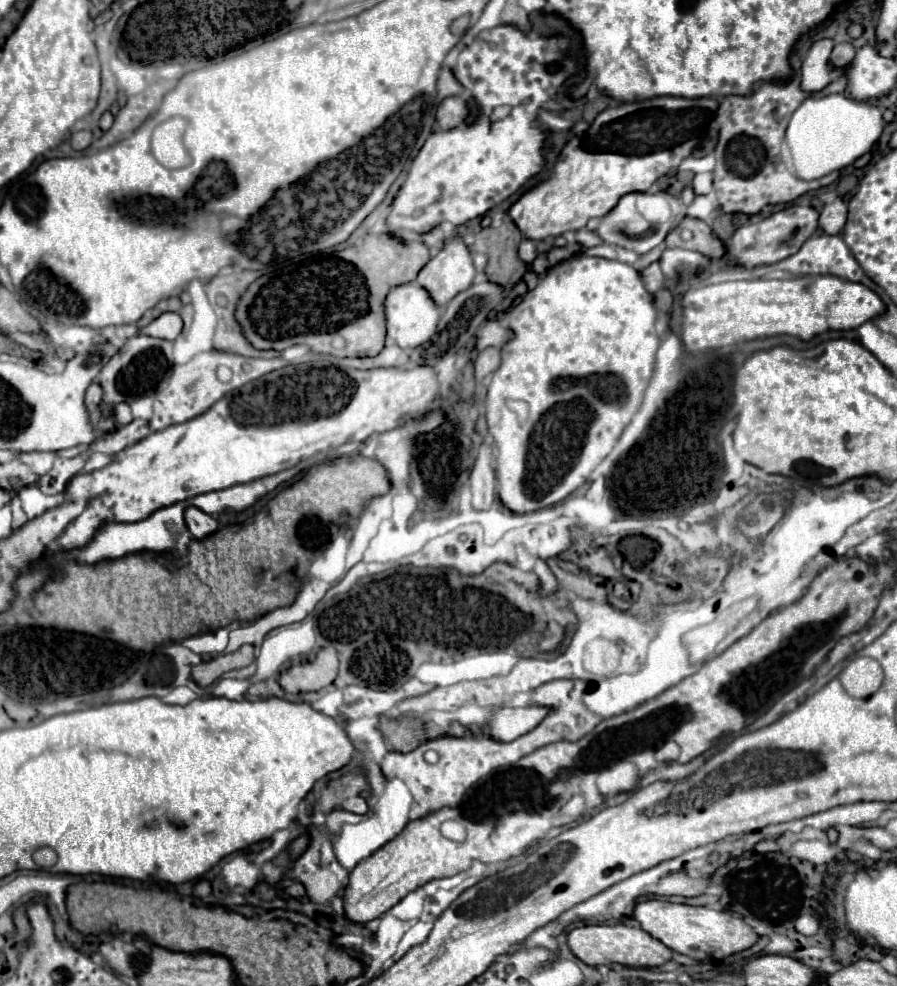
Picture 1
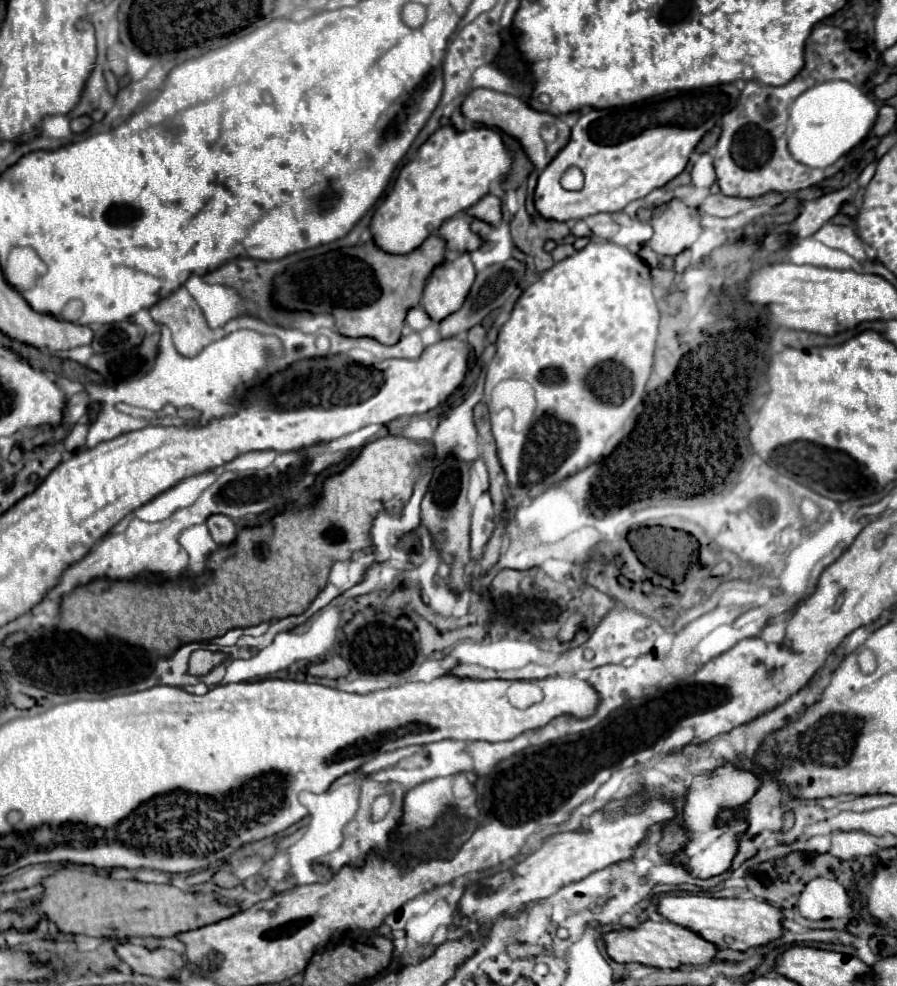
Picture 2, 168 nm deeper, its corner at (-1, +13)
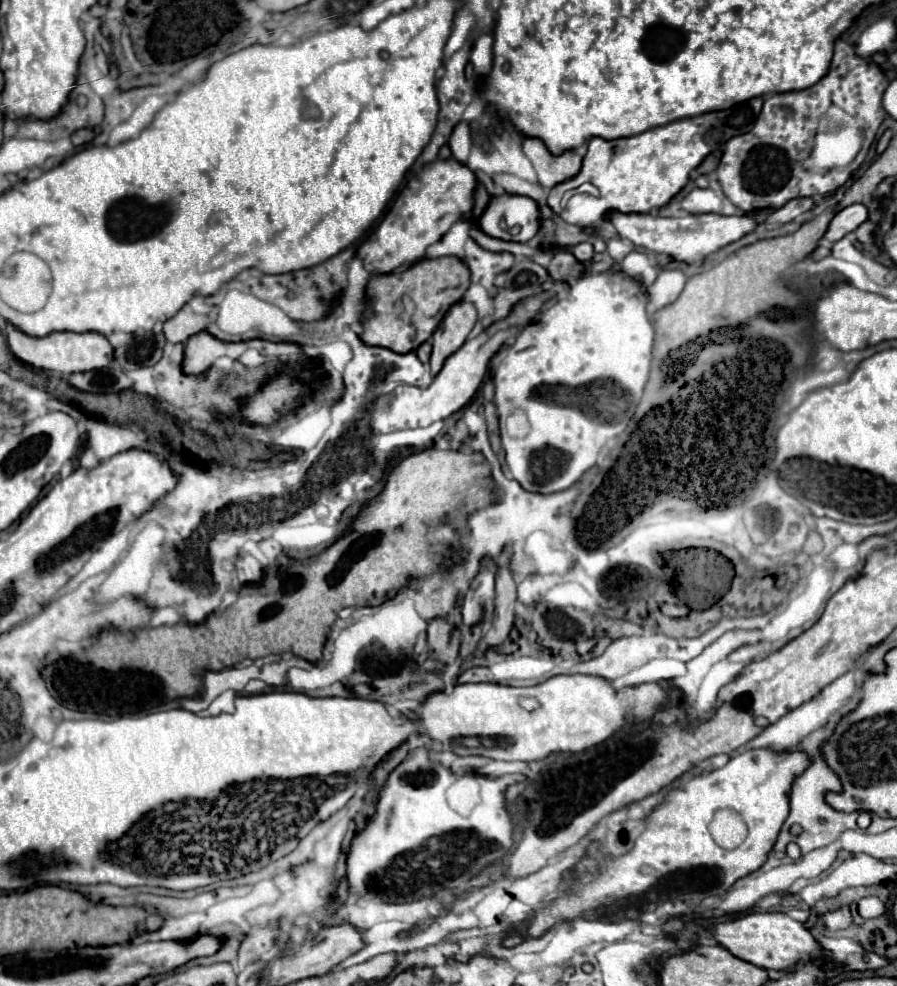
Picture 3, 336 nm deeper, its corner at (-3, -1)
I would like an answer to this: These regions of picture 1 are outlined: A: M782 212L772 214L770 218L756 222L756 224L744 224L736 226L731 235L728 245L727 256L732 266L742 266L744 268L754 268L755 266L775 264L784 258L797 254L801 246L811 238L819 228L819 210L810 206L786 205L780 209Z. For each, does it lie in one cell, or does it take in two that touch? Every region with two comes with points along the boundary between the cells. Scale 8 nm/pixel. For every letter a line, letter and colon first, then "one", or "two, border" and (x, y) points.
A: one

